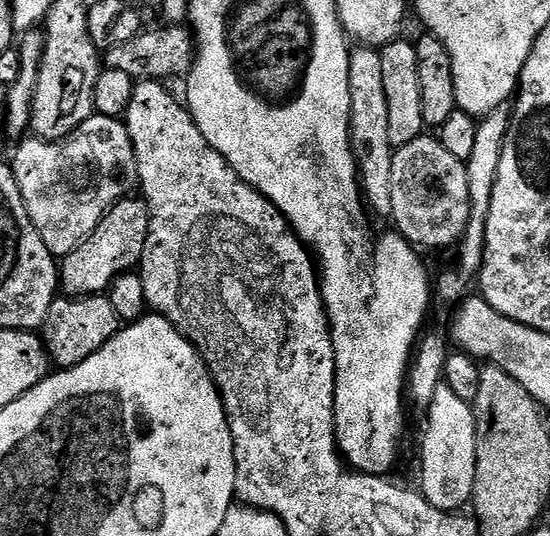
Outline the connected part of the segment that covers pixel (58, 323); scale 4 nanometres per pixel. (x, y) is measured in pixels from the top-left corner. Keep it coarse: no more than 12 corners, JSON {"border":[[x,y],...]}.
{"border":[[56,296],[41,326],[59,369],[85,363],[121,322],[110,296]]}

